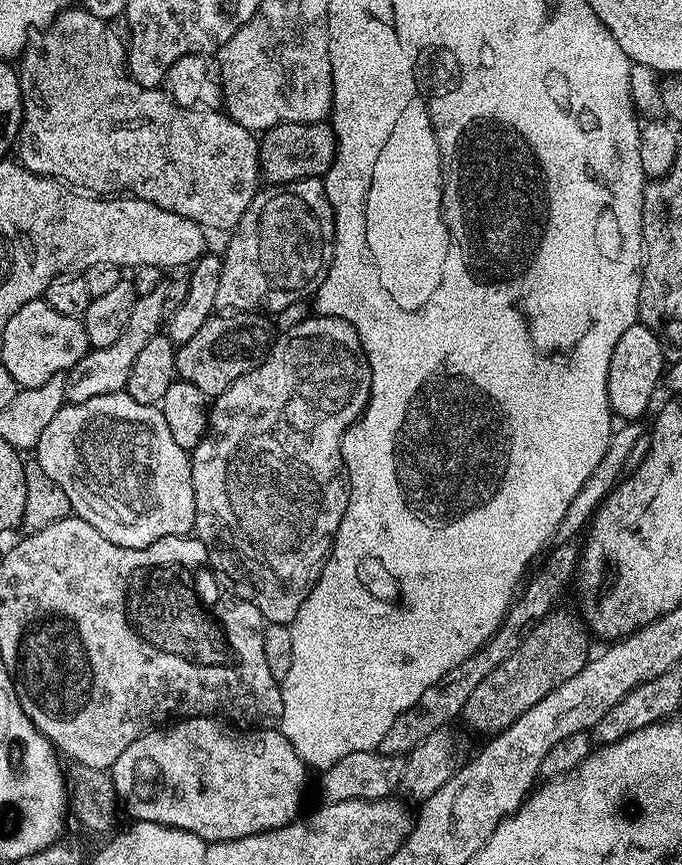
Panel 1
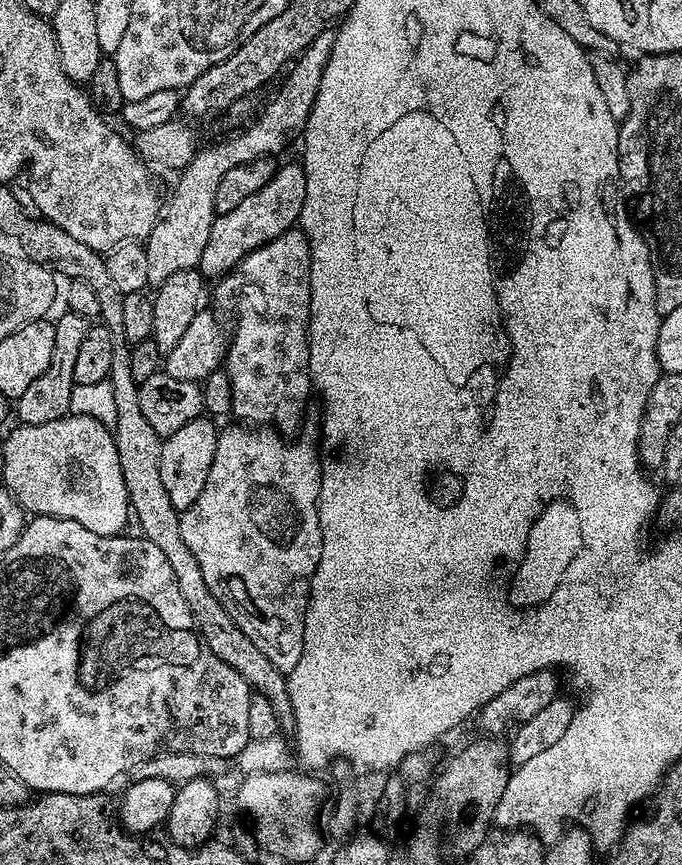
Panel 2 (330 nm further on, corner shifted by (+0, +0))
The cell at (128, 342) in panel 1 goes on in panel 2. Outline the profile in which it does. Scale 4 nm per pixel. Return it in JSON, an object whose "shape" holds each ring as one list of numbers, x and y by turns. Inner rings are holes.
{"shape":[[331,31,318,34,314,42,291,65,292,73,280,84,280,89,268,100,268,105,256,116,253,124,245,126,241,132,212,144,209,148,201,147,196,156,179,173,180,181,173,190,173,200,167,201,162,215,157,219,152,233,144,244,146,250,147,275,149,285,158,286,170,278,170,274,178,274,178,270,196,268,202,258,202,250,206,250,206,241,210,238,210,226,217,218,213,211,215,191,225,177,226,172,242,163,267,156,275,157,284,144,299,137,304,131,310,110,314,106,314,98,318,94,318,86,322,82,322,70,326,70,326,62,330,58,330,50,336,41]]}

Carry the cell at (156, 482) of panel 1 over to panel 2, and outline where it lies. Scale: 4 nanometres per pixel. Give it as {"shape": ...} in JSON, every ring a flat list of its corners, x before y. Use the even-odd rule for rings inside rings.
{"shape":[[69,414,62,420,41,424,20,424,4,444,3,487,27,510,36,516,56,516,60,520,73,520,94,534,118,536,130,524,130,505,116,442,109,425,92,416]]}

